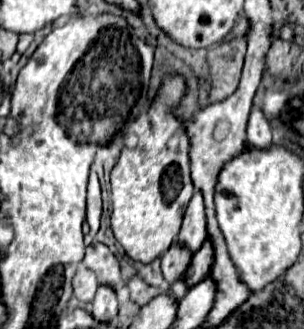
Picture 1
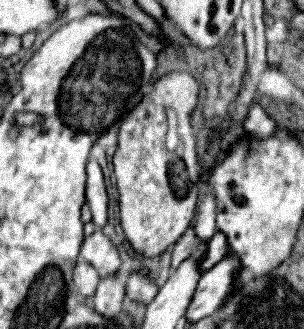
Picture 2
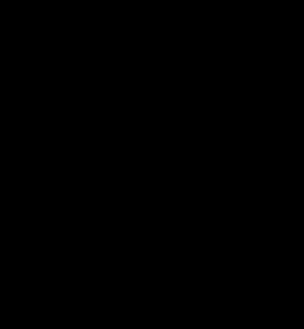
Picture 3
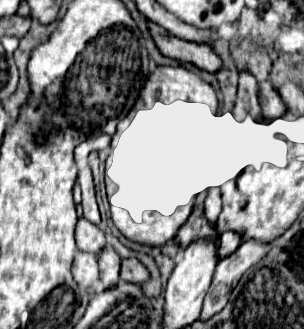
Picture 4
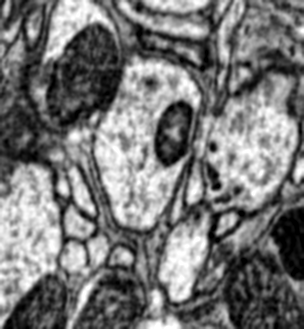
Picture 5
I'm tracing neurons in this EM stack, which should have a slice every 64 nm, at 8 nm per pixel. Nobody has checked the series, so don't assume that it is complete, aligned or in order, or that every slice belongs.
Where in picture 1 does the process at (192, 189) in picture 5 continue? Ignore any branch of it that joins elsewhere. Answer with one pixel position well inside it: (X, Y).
(194, 232)

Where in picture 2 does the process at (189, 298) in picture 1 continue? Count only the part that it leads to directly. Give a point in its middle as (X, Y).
(216, 284)

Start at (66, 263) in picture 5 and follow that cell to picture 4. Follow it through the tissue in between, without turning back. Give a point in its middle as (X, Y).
(86, 270)

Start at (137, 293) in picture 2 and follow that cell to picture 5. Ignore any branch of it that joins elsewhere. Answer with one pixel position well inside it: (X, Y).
(121, 258)

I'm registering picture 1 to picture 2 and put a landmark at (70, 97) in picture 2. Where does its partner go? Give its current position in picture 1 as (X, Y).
(68, 106)

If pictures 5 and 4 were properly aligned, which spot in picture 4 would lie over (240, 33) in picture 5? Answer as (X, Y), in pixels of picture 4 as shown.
(262, 44)

